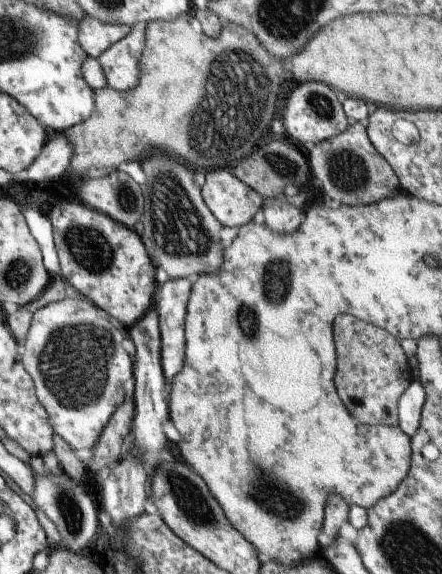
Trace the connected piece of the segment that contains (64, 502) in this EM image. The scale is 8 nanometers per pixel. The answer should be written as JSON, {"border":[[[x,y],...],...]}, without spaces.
{"border":[[[60,467],[52,469],[48,477],[35,478],[33,488],[33,501],[37,507],[56,525],[61,539],[61,547],[71,552],[79,553],[88,547],[88,543],[94,538],[94,534],[100,530],[98,524],[99,510],[96,510],[89,494],[84,490],[81,483],[75,483]]]}

